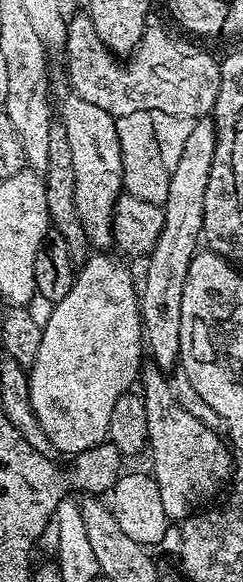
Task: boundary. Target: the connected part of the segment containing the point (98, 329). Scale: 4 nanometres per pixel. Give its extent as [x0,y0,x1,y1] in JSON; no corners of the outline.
[28,255,143,455]

